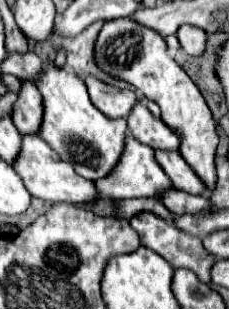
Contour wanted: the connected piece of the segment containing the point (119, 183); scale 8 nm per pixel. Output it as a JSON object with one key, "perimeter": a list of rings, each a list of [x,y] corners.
{"perimeter":[[[131,137],[127,139],[125,153],[123,153],[119,165],[115,167],[115,171],[111,175],[95,181],[95,185],[103,199],[131,199],[131,197],[157,197],[159,199],[165,191],[169,191],[173,187],[171,179],[165,175],[165,171],[157,163],[155,151]]]}

